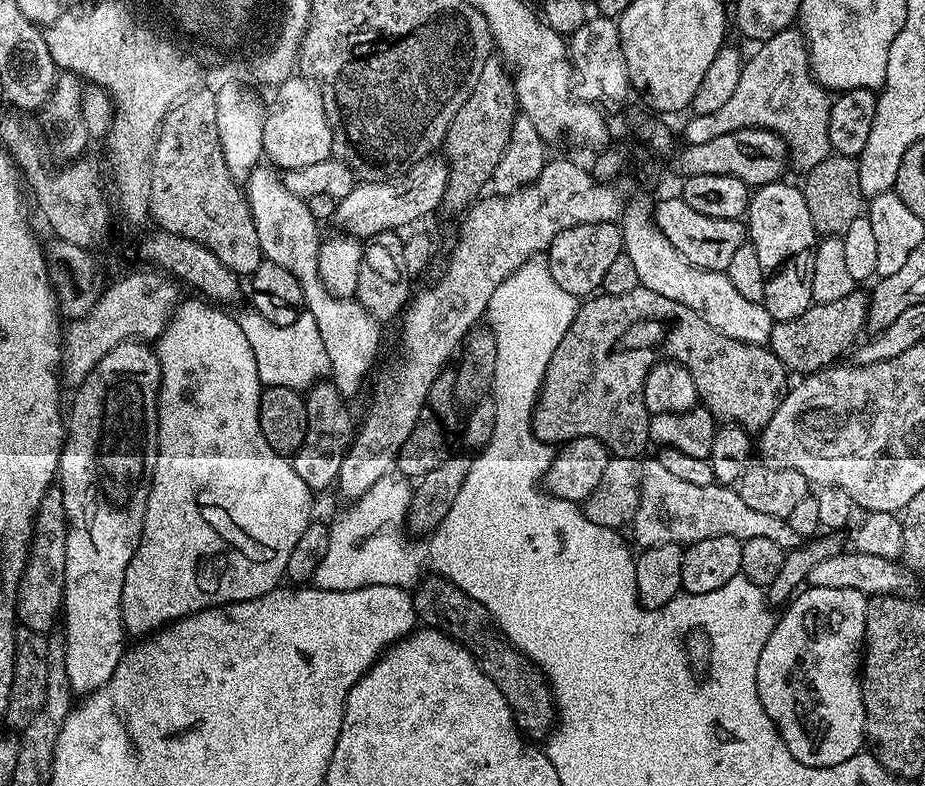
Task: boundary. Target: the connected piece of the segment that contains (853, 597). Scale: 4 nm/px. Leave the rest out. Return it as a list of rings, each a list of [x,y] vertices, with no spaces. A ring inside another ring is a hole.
[[[805,587],[783,609],[784,612],[775,621],[774,627],[766,638],[766,646],[762,646],[762,655],[758,657],[758,698],[766,710],[766,714],[774,722],[774,726],[780,731],[780,737],[786,742],[790,754],[798,758],[806,766],[825,768],[826,766],[838,766],[838,762],[846,762],[854,758],[866,744],[866,710],[864,699],[860,689],[862,679],[862,653],[865,651],[864,635],[866,634],[866,618],[868,617],[869,597],[863,596],[858,590],[826,590],[825,588]]]

